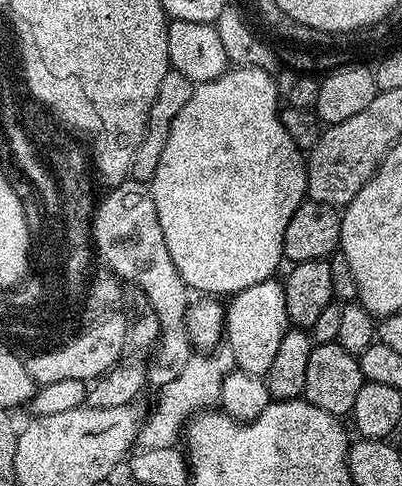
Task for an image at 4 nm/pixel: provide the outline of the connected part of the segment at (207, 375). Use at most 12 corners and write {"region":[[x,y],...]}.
{"region":[[233,349],[192,354],[169,385],[158,388],[138,446],[180,442],[196,416],[214,408]]}

